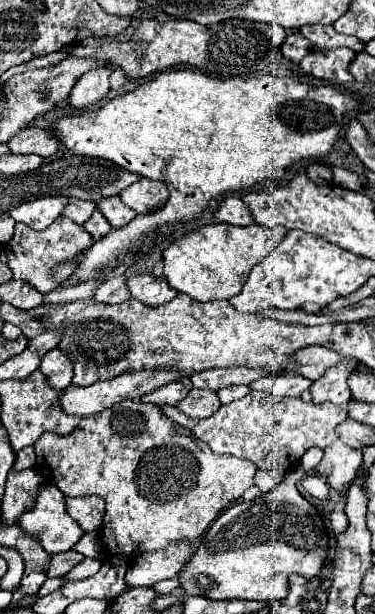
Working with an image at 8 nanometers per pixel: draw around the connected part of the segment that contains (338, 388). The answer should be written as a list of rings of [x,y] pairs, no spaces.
[[[340,362],[336,366],[328,368],[310,386],[310,392],[314,396],[314,402],[346,404],[348,398],[352,398],[352,394],[348,390],[348,374],[350,374],[350,368],[348,368],[346,362]]]

